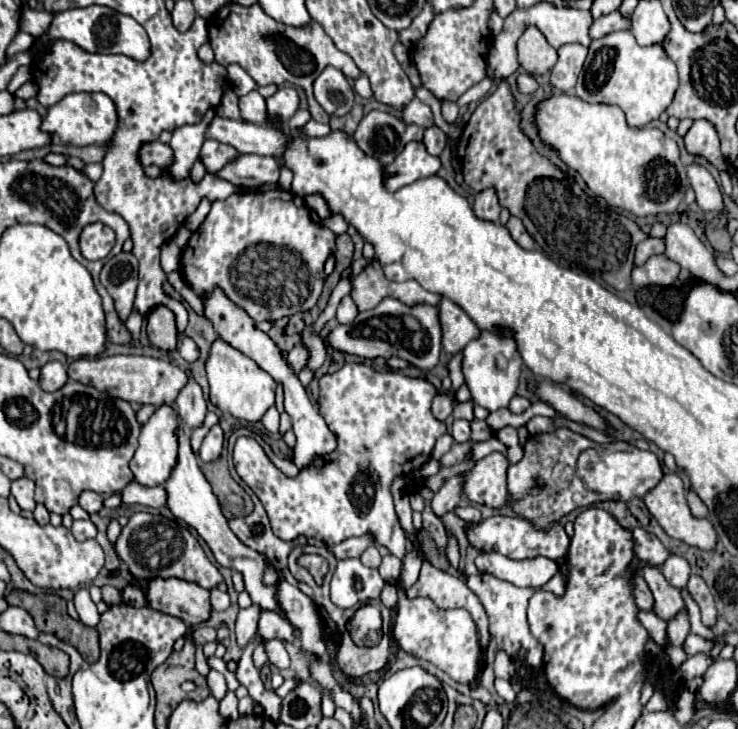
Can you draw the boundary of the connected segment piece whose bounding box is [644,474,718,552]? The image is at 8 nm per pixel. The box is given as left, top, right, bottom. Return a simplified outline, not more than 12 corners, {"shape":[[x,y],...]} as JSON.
{"shape":[[666,474],[644,502],[668,536],[714,550],[718,534],[696,518],[684,484]]}

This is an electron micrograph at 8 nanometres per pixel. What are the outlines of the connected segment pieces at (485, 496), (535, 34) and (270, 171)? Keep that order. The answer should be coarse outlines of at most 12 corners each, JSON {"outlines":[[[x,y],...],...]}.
{"outlines":[[[502,452],[464,474],[464,494],[478,504],[506,504],[510,460]],[[536,26],[518,40],[518,62],[540,76],[554,68],[556,50]],[[240,154],[216,176],[238,186],[278,182],[276,158]]]}

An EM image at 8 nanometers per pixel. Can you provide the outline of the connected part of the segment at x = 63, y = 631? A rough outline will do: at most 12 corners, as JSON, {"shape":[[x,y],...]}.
{"shape":[[12,590],[8,604],[24,606],[38,632],[72,644],[94,664],[96,628],[72,620],[62,596]]}

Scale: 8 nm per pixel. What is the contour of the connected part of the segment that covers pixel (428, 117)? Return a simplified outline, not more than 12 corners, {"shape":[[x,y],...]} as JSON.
{"shape":[[412,98],[402,120],[428,128],[432,122],[430,106],[418,98]]}

